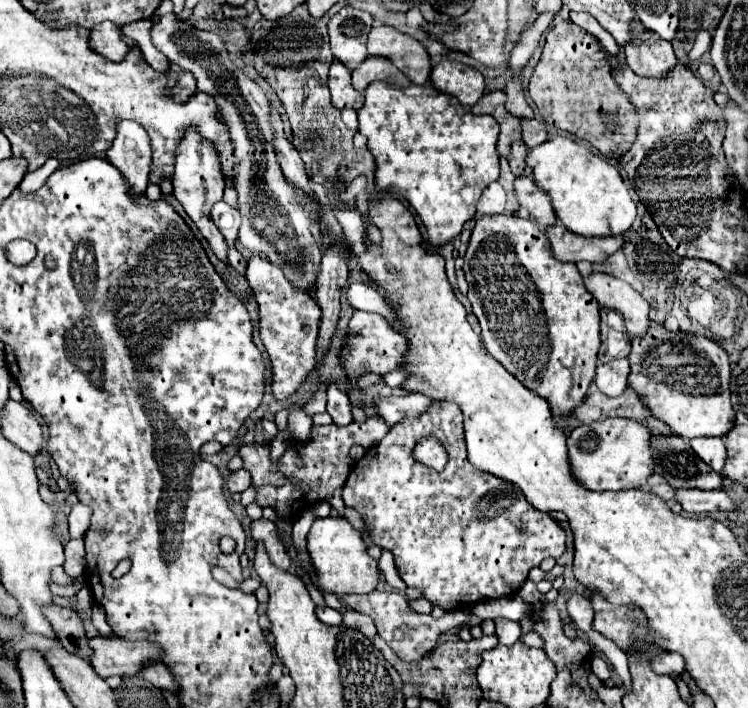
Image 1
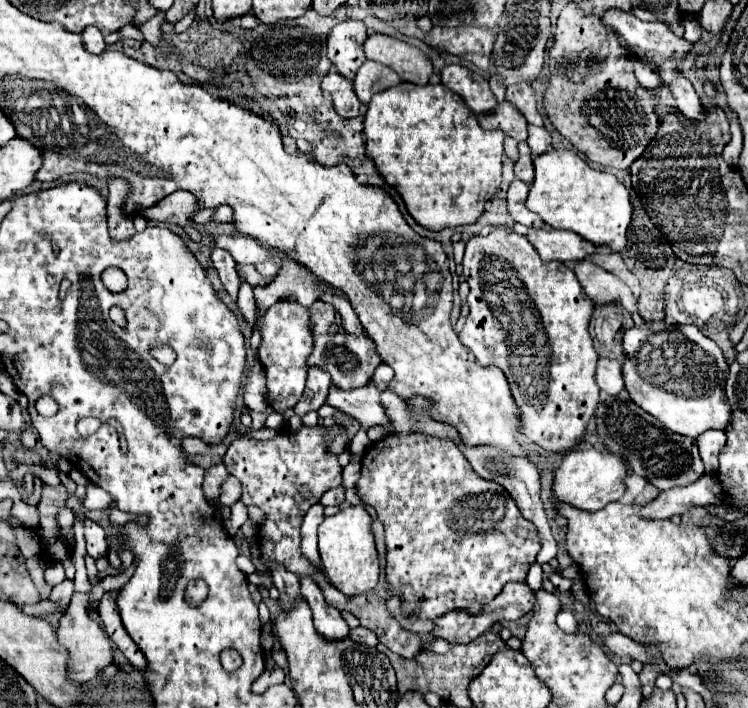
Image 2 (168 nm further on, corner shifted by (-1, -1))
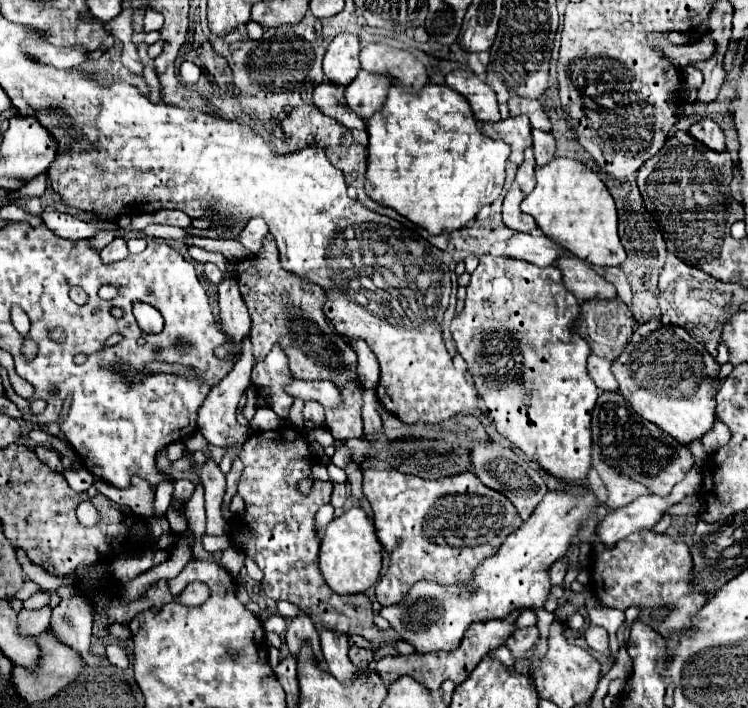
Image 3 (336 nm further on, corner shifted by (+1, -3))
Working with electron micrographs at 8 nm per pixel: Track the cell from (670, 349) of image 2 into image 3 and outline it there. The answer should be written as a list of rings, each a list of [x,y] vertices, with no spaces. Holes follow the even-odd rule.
[[[650,320],[646,324],[640,324],[632,340],[628,342],[626,350],[612,362],[612,374],[616,376],[620,384],[620,392],[634,406],[638,414],[642,414],[646,420],[656,424],[666,434],[672,434],[682,444],[690,444],[696,438],[702,438],[708,430],[712,430],[716,422],[716,388],[722,384],[718,378],[720,364],[710,356],[710,352],[696,342],[686,330],[680,326],[662,326],[658,320]]]

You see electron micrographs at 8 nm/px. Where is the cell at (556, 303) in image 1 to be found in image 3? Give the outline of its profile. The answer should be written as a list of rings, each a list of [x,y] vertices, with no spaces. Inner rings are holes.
[[[484,254],[472,272],[464,304],[462,314],[452,320],[450,332],[458,352],[468,364],[490,424],[546,472],[580,484],[590,468],[590,414],[598,398],[598,388],[586,372],[590,344],[574,330],[580,304],[574,294],[566,290],[560,270],[556,266],[540,268],[530,262]]]

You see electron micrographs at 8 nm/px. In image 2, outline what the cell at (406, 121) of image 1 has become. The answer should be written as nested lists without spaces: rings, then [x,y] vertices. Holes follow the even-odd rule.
[[[402,82],[398,84],[396,88],[388,88],[388,92],[378,92],[370,104],[368,104],[368,112],[364,116],[364,134],[368,138],[366,142],[366,156],[374,160],[376,164],[376,172],[392,186],[396,188],[396,192],[402,196],[410,216],[424,228],[428,230],[444,230],[444,228],[456,228],[456,226],[462,226],[462,224],[474,224],[480,214],[484,212],[484,204],[496,194],[500,182],[502,182],[502,154],[504,154],[504,132],[500,130],[482,130],[478,120],[476,120],[476,114],[464,104],[464,100],[452,92],[450,88],[446,88],[444,84],[426,84],[426,86],[416,86],[416,84],[408,84],[408,82]]]

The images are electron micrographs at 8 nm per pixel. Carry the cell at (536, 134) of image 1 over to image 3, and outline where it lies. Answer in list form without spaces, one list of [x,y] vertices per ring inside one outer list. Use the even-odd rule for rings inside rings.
[[[532,130],[532,148],[534,148],[534,156],[536,156],[536,164],[544,166],[546,162],[550,162],[554,158],[554,138],[550,132],[542,132],[542,130]]]

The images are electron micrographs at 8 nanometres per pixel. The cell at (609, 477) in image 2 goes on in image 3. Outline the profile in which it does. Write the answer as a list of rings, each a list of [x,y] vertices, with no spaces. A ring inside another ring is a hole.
[[[586,484],[570,490],[548,490],[534,514],[510,536],[506,536],[500,550],[484,560],[474,574],[474,586],[438,586],[430,582],[418,582],[406,602],[398,606],[386,606],[380,616],[386,618],[392,628],[410,642],[416,652],[456,650],[466,630],[476,622],[498,620],[510,616],[520,608],[542,608],[550,596],[548,568],[562,558],[580,524],[598,512],[598,496]]]

